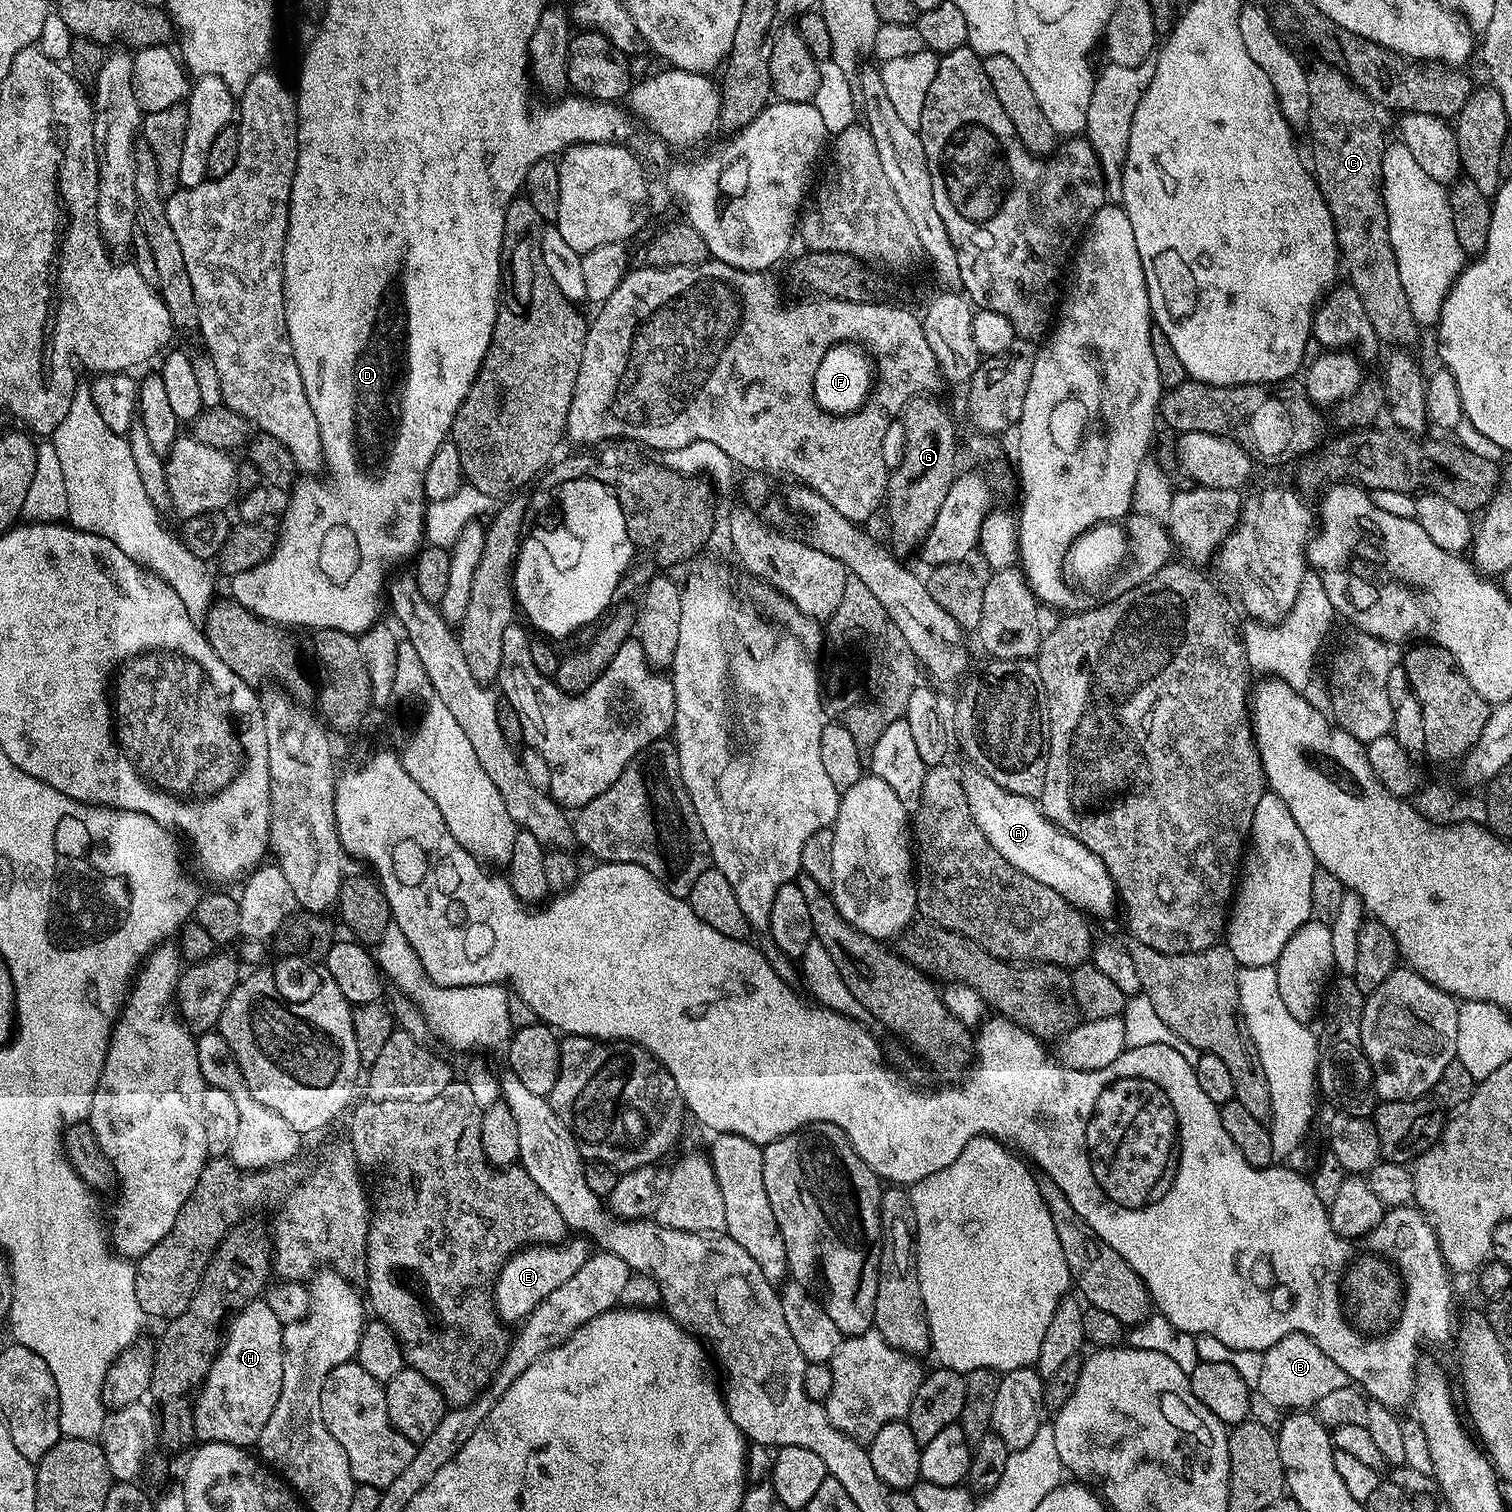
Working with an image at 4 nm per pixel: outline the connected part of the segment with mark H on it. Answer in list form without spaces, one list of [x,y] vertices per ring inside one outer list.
[[[262,1298],[251,1300],[227,1327],[220,1353],[210,1366],[204,1385],[194,1397],[192,1413],[196,1440],[251,1449],[259,1441],[278,1394],[282,1394],[284,1325]]]

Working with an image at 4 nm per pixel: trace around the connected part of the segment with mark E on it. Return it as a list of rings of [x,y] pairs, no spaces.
[[[584,1238],[572,1239],[565,1239],[559,1244],[534,1244],[530,1248],[522,1248],[500,1267],[492,1298],[496,1305],[496,1315],[505,1325],[512,1326],[512,1323],[515,1325],[523,1321],[551,1292],[558,1290],[562,1282],[574,1278],[574,1274],[582,1270],[590,1255],[589,1241]]]

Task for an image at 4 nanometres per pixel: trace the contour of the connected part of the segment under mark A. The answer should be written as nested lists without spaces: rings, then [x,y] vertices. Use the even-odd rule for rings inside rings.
[[[965,771],[962,779],[970,814],[990,846],[994,846],[994,850],[998,850],[998,854],[1002,854],[1010,866],[1022,870],[1022,874],[1034,878],[1034,882],[1042,882],[1042,886],[1054,890],[1085,913],[1108,916],[1115,908],[1117,911],[1116,883],[1106,870],[1102,858],[1082,846],[1078,838],[1051,824],[1033,797],[1019,796],[998,786],[998,782],[982,771],[968,771],[972,772]]]

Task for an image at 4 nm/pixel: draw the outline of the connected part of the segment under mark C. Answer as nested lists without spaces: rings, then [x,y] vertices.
[[[1316,58],[1307,69],[1310,118],[1306,135],[1312,139],[1310,171],[1334,218],[1340,258],[1343,267],[1348,267],[1347,283],[1358,290],[1358,298],[1362,298],[1362,306],[1366,306],[1366,318],[1370,318],[1370,326],[1374,326],[1376,335],[1385,345],[1412,346],[1408,344],[1415,342],[1418,325],[1410,314],[1410,302],[1406,302],[1406,290],[1402,290],[1394,246],[1390,246],[1382,186],[1386,139],[1376,117],[1377,105],[1335,63]]]

